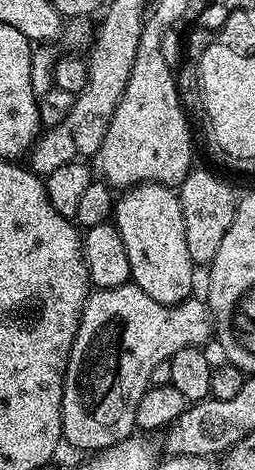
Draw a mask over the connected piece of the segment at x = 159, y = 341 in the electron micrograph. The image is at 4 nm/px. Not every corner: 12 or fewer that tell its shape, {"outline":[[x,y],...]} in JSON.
{"outline":[[133,284],[82,306],[62,385],[65,445],[131,437],[152,368],[205,347],[201,297]]}

